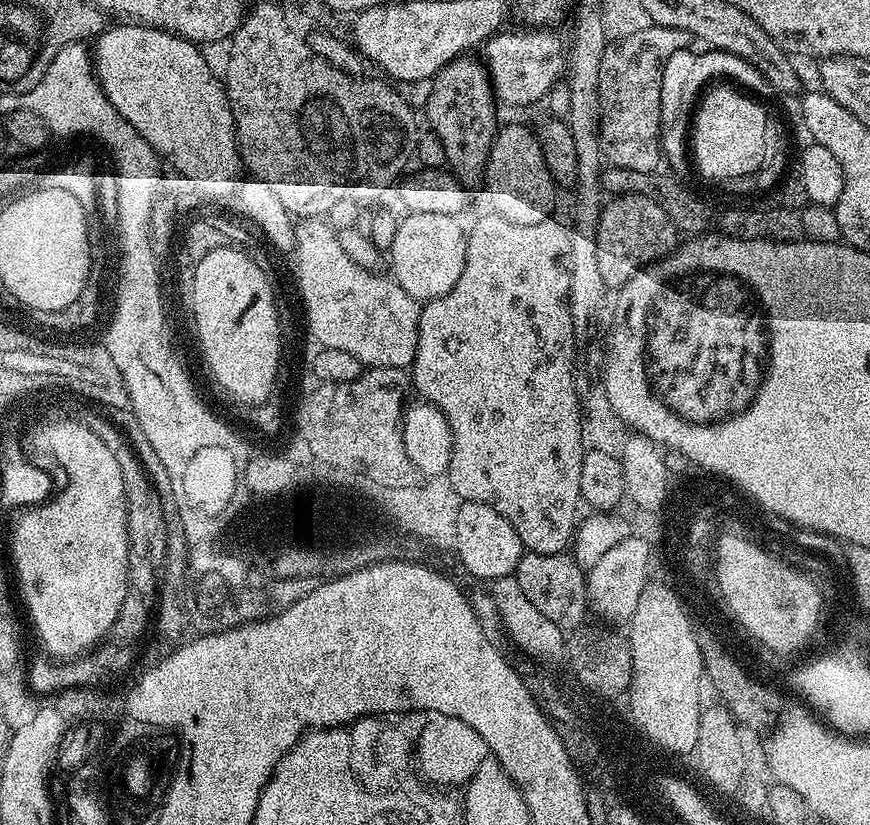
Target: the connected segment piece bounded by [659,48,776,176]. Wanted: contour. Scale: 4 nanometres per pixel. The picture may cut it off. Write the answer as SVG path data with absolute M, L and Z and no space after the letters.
M687 48L682 51L676 51L667 60L667 64L663 68L662 118L659 119L660 149L665 163L669 164L671 170L680 176L686 175L688 168L690 172L687 142L690 136L692 113L701 92L712 82L710 80L720 77L730 78L739 87L762 98L775 95L776 92L773 84L752 63L746 62L745 59L738 58L737 55L732 55L729 52L717 52L715 50L694 52L693 50L692 48Z

